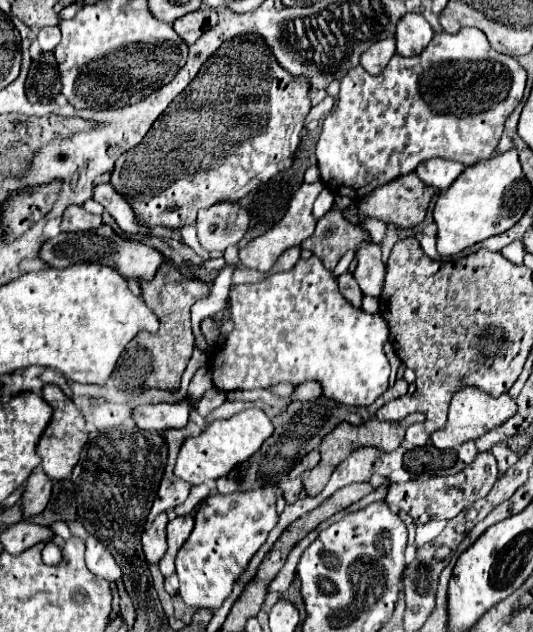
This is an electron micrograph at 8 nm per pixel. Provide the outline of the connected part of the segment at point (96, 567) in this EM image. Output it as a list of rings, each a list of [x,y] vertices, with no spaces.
[[[96,538],[86,540],[86,566],[90,568],[92,574],[104,578],[104,580],[120,580],[122,578],[122,568],[110,554],[110,550],[98,542]]]

